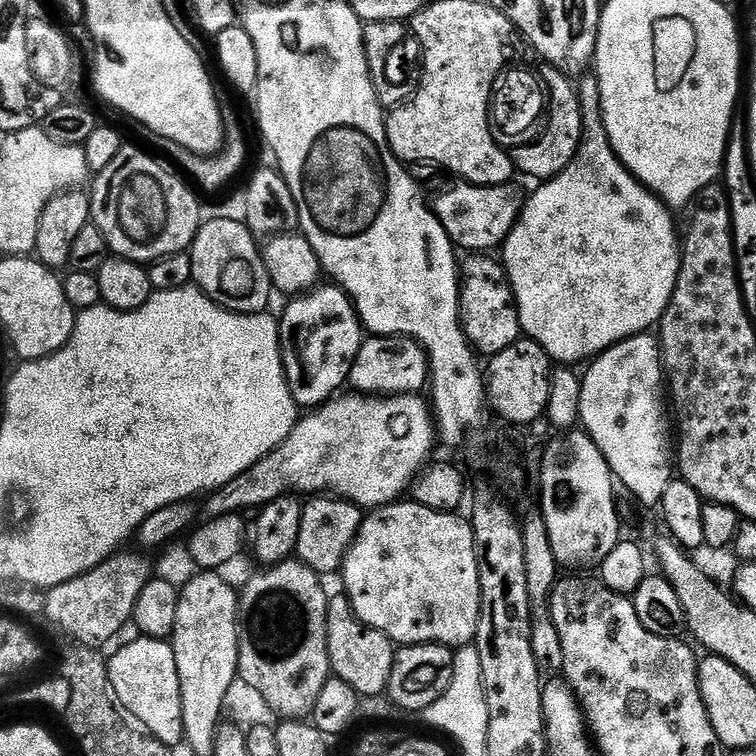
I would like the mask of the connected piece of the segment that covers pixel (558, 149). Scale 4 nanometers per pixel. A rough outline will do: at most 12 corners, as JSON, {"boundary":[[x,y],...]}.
{"boundary":[[544,62],[544,137],[510,155],[517,173],[547,182],[582,142],[575,83]]}

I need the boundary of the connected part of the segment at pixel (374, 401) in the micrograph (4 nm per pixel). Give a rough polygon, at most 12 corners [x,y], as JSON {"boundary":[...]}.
{"boundary":[[420,394],[333,398],[198,508],[289,492],[364,510],[405,495],[432,448]]}

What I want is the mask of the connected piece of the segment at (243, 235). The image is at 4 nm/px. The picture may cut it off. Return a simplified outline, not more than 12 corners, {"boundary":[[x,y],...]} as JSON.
{"boundary":[[205,219],[195,287],[227,312],[269,311],[261,245],[243,219]]}

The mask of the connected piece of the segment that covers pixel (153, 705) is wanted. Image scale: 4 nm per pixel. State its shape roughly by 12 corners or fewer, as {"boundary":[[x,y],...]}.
{"boundary":[[136,638],[108,660],[116,699],[158,742],[184,738],[167,639]]}

